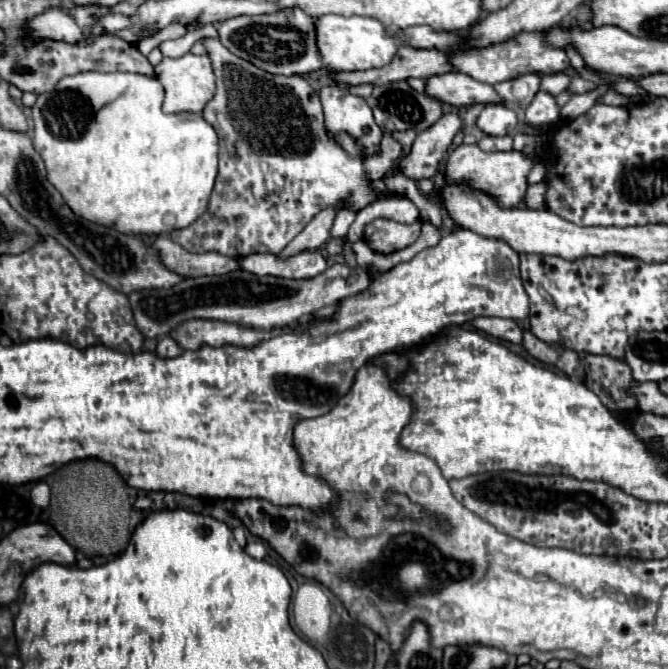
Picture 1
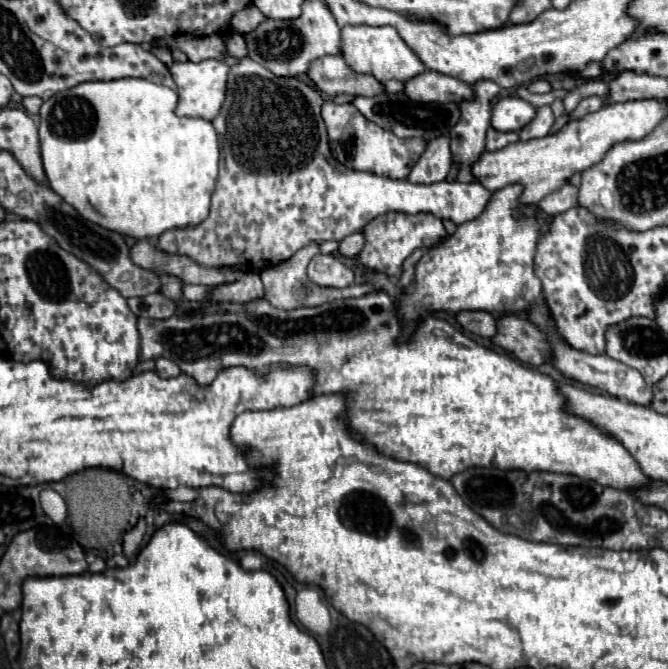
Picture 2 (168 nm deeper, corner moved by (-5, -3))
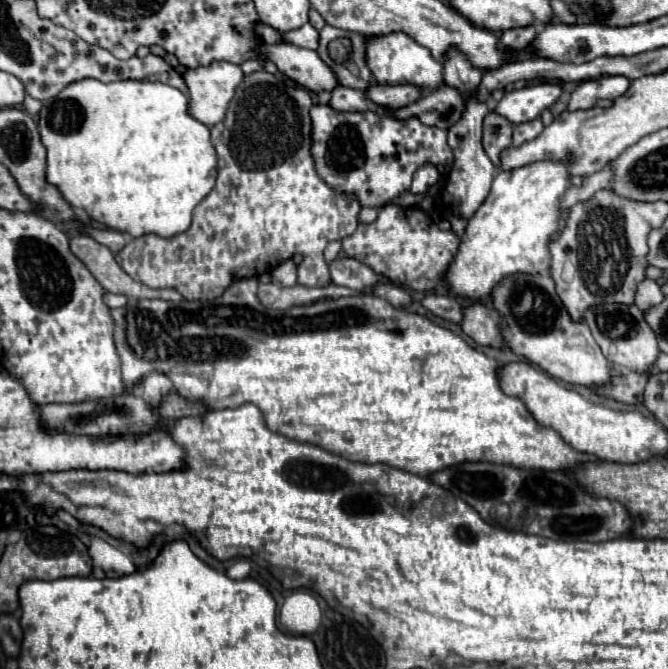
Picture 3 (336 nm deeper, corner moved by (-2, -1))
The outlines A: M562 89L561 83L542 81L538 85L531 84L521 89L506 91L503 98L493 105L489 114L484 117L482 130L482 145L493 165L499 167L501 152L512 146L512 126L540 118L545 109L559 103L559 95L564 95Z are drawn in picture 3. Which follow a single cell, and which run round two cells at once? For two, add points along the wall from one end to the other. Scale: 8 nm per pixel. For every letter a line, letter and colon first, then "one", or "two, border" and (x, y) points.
A: two, border (492, 107), (502, 115), (513, 124)

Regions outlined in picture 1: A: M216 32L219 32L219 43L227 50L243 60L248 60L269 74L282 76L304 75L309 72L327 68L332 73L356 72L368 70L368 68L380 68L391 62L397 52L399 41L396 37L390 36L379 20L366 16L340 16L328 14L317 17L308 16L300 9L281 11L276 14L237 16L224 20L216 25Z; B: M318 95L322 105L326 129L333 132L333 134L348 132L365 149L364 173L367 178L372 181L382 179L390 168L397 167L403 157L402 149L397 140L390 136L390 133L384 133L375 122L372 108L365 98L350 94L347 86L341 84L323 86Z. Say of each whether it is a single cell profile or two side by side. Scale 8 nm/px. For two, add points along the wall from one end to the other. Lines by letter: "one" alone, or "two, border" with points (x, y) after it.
A: two, border (315, 19), (315, 45), (322, 66)
B: two, border (384, 133), (381, 136), (378, 150), (375, 153), (366, 155)

